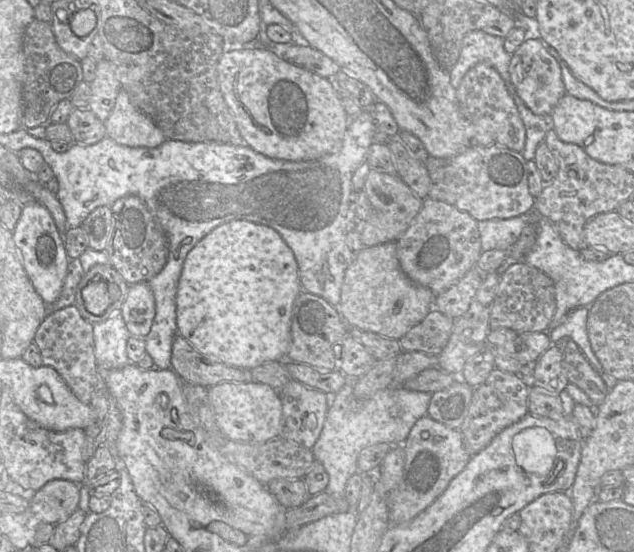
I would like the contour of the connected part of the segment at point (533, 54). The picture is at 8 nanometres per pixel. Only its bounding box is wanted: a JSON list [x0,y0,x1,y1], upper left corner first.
[509,32,566,115]

